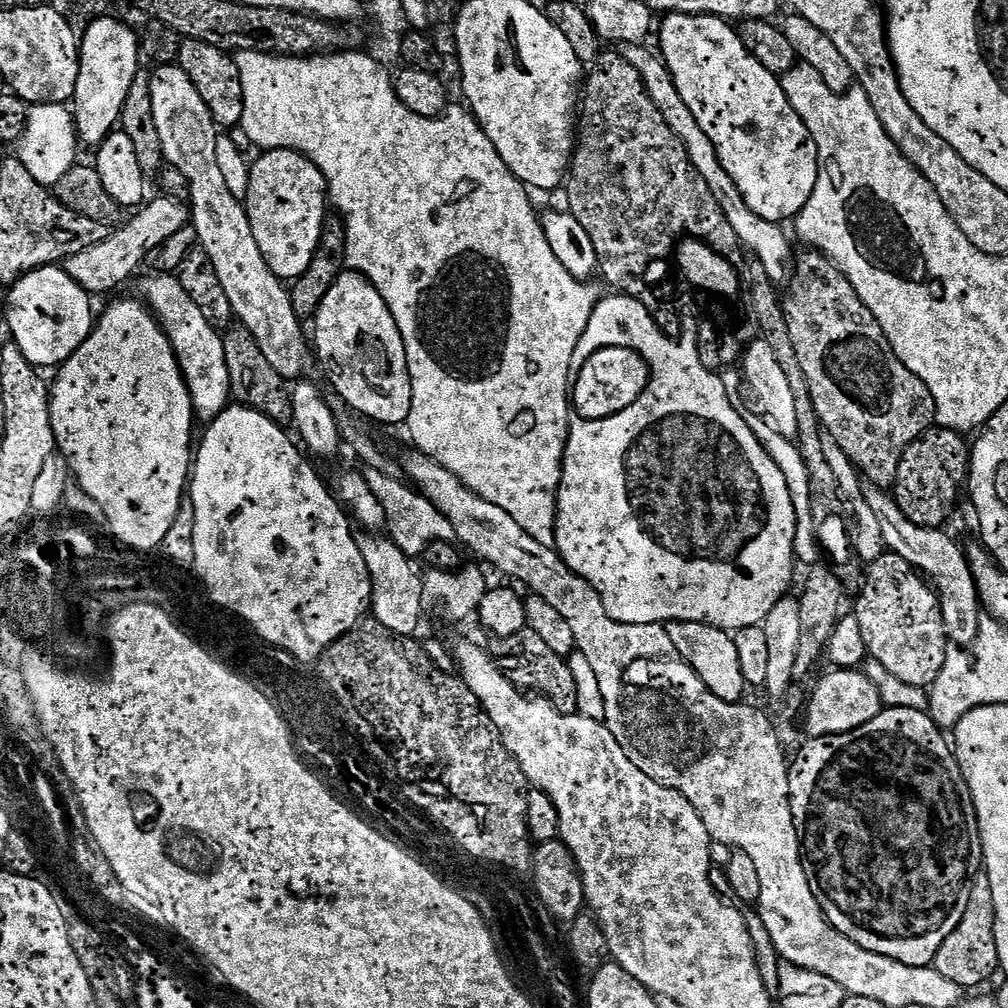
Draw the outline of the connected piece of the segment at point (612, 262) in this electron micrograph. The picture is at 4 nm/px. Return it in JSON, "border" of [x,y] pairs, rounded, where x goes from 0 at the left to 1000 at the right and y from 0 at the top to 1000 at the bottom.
{"border":[[[596,51],[577,83],[577,110],[573,115],[573,138],[562,186],[565,192],[567,215],[585,232],[589,240],[594,269],[615,292],[635,292],[640,287],[644,262],[655,254],[667,254],[671,266],[683,270],[687,282],[698,286],[698,294],[720,296],[724,308],[745,307],[742,279],[735,271],[740,266],[740,250],[728,232],[728,224],[716,212],[704,185],[685,161],[677,141],[665,129],[661,117],[649,105],[635,71],[614,51]]]}

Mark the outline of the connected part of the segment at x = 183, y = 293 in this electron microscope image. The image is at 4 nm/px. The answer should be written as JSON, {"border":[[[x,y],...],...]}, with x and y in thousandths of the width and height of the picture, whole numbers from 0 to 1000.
{"border":[[[147,272],[139,282],[139,290],[142,301],[151,307],[152,313],[162,325],[177,355],[179,369],[182,370],[190,392],[193,412],[197,416],[199,413],[202,419],[208,419],[213,413],[220,411],[231,396],[221,332],[217,328],[214,330],[214,325],[210,322],[213,320],[196,304],[196,300],[188,296],[188,292],[174,273]]]}

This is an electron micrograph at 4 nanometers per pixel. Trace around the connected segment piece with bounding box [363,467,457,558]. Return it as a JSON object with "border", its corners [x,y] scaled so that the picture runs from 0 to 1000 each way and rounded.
{"border":[[[364,463],[360,469],[367,486],[370,487],[371,492],[379,501],[379,506],[383,509],[383,526],[387,535],[395,542],[395,546],[399,546],[410,554],[417,554],[428,539],[453,535],[452,526],[442,514],[442,510],[435,507],[420,489],[411,485],[406,479],[385,471],[387,469],[382,465]]]}

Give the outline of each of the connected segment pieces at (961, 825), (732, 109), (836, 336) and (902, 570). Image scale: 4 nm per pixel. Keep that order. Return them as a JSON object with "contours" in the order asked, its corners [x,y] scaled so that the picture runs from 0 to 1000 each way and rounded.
{"contours":[[[[878,701],[869,712],[851,720],[841,727],[829,730],[808,731],[794,742],[794,747],[785,751],[782,759],[782,775],[784,776],[784,792],[787,796],[798,797],[796,806],[796,832],[794,847],[798,854],[800,871],[804,875],[804,883],[808,883],[808,891],[812,891],[812,899],[815,899],[817,910],[830,921],[843,935],[855,938],[855,942],[863,942],[867,946],[875,946],[879,950],[887,950],[899,958],[922,959],[931,946],[931,938],[946,927],[950,915],[954,915],[954,907],[958,907],[958,895],[962,895],[962,879],[968,866],[973,864],[976,855],[976,840],[972,834],[972,820],[966,804],[966,796],[962,788],[962,780],[948,755],[945,739],[938,727],[930,720],[920,706],[903,704],[902,702]]],[[[669,12],[660,15],[656,20],[659,21],[656,24],[654,21],[653,24],[653,32],[655,28],[654,55],[657,57],[660,65],[663,66],[663,72],[667,75],[667,80],[677,97],[677,101],[681,101],[681,105],[688,113],[692,125],[696,125],[696,129],[700,129],[700,137],[704,137],[704,141],[708,141],[712,157],[716,161],[720,173],[724,173],[724,177],[728,177],[740,204],[744,204],[744,208],[748,208],[748,212],[752,212],[752,216],[760,216],[760,220],[777,223],[778,218],[789,219],[800,204],[800,200],[804,200],[804,192],[808,192],[808,185],[812,181],[813,158],[812,157],[810,143],[806,140],[806,134],[800,129],[796,117],[792,117],[788,105],[784,105],[773,78],[764,69],[760,69],[760,65],[756,65],[756,62],[752,62],[752,58],[748,58],[742,53],[740,46],[736,46],[733,31],[715,16],[682,16],[676,12]]],[[[798,248],[791,253],[781,279],[782,291],[777,291],[776,301],[785,338],[793,362],[803,380],[804,395],[818,430],[845,455],[860,479],[881,486],[889,479],[895,450],[916,429],[926,424],[929,400],[923,387],[887,351],[875,323],[863,312],[861,305],[851,296],[833,267],[815,250]]],[[[879,546],[869,557],[862,559],[859,565],[861,568],[857,571],[853,592],[849,595],[847,610],[851,613],[851,621],[855,621],[855,637],[859,637],[861,651],[875,657],[875,661],[879,661],[879,665],[883,665],[887,673],[899,677],[899,681],[924,684],[925,676],[931,673],[931,669],[935,669],[935,661],[942,642],[932,590],[924,578],[903,558],[899,558],[899,554],[887,547]]]]}

